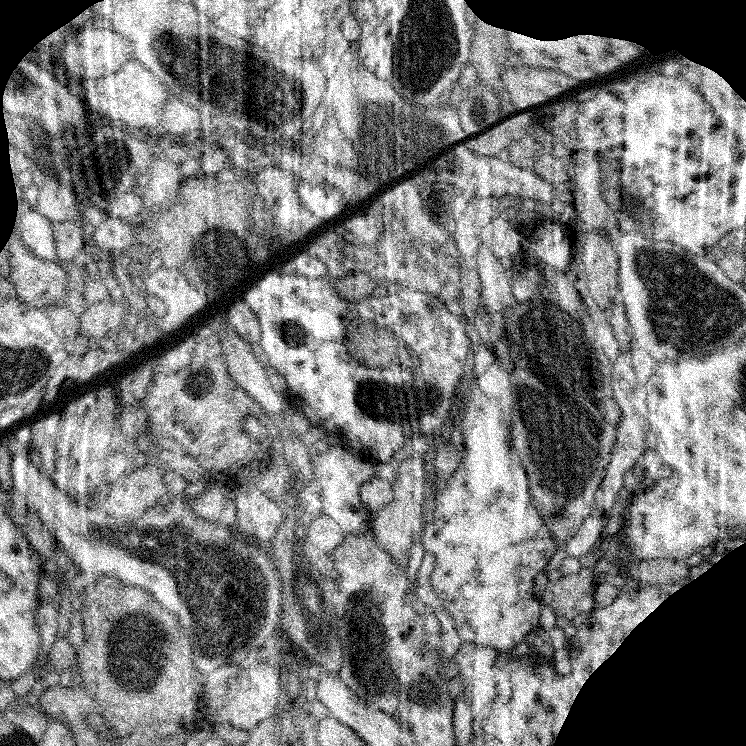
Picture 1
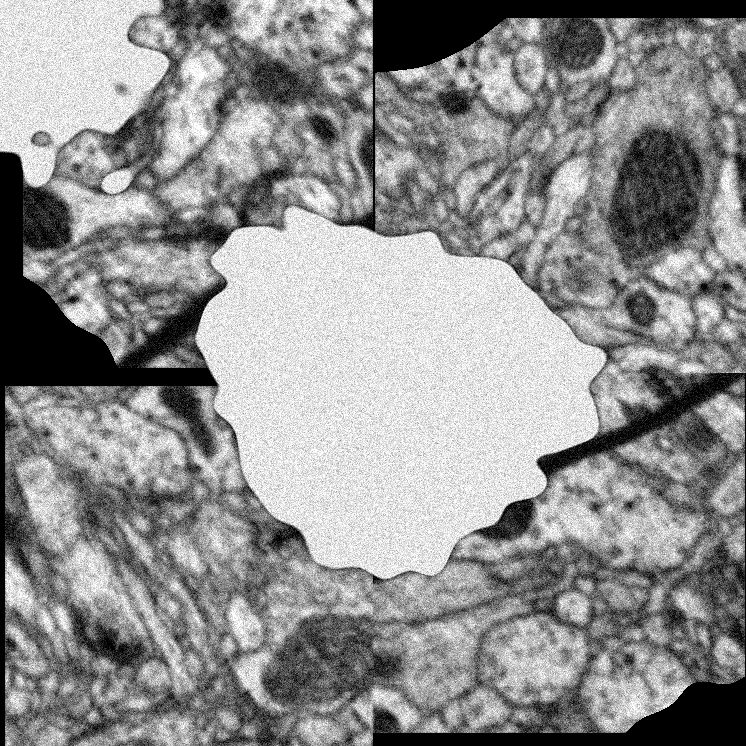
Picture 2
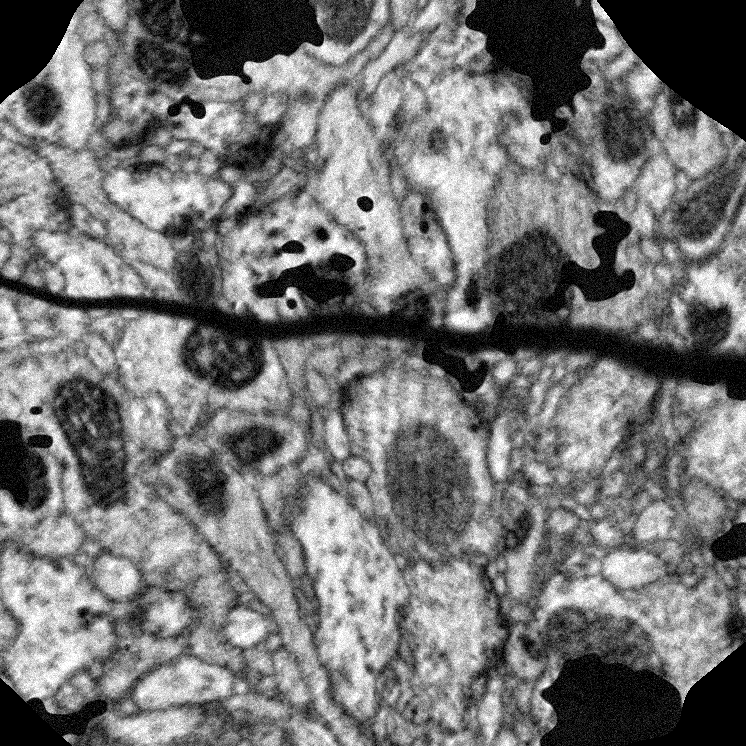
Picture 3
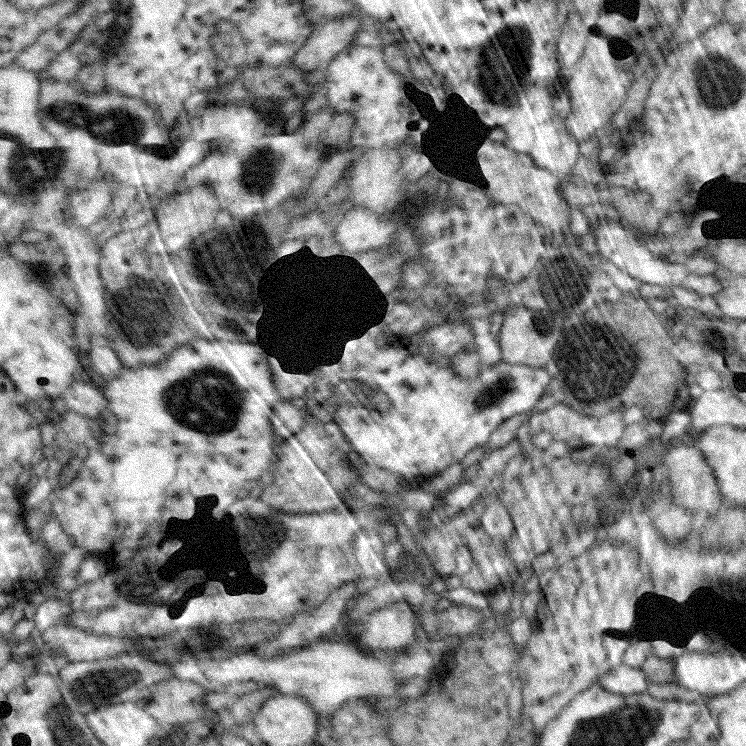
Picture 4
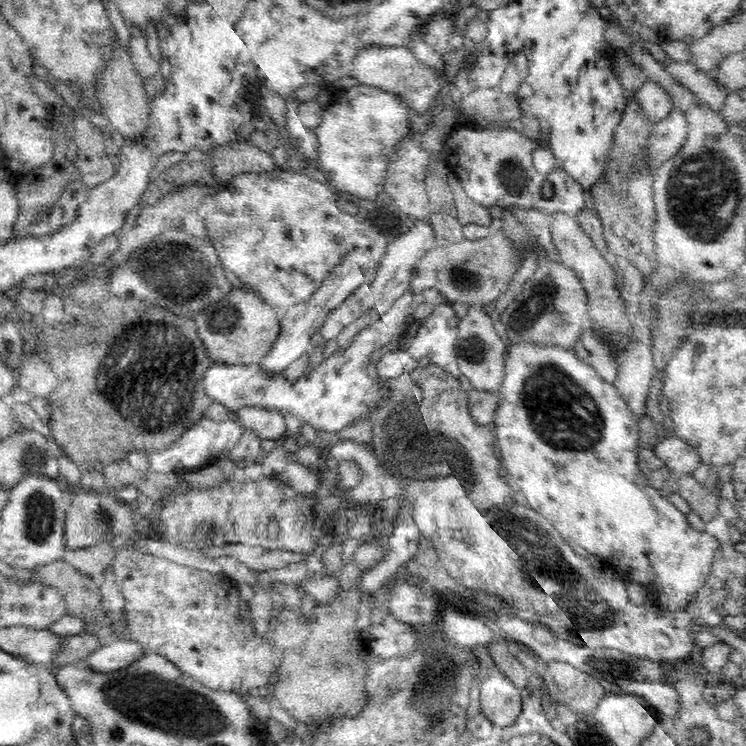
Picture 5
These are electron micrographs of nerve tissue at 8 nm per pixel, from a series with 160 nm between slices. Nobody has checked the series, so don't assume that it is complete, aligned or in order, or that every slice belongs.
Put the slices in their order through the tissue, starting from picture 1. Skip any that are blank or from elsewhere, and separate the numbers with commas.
1, 4, 5, 2, 3

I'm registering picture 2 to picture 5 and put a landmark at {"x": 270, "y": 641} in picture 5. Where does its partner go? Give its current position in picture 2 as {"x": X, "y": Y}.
{"x": 170, "y": 525}

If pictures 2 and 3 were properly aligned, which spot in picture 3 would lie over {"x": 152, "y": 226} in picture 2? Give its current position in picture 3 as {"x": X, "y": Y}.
{"x": 65, "y": 182}

